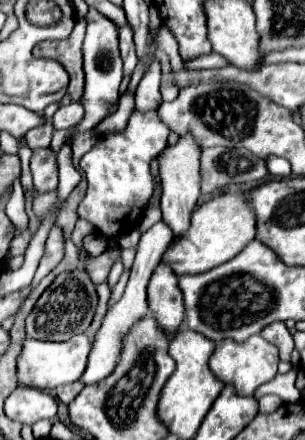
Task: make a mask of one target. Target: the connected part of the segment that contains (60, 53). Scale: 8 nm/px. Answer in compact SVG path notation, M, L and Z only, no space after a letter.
M80 18L76 22L70 38L58 40L58 42L40 42L34 48L34 56L52 58L66 68L66 72L70 74L68 94L72 96L72 100L80 100L80 96L84 92L84 72L82 72L84 34L86 34L86 18Z

